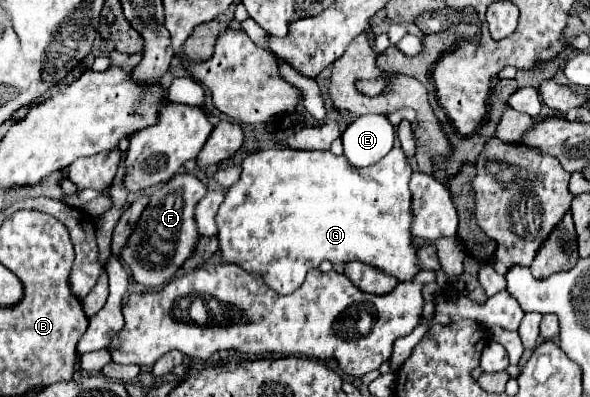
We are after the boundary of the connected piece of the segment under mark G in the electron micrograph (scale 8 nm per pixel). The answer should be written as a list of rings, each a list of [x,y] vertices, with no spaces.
[[[392,147],[390,153],[388,153],[386,157],[382,157],[376,165],[370,165],[370,167],[364,167],[364,169],[352,167],[344,155],[336,157],[336,155],[332,155],[330,151],[268,149],[268,151],[250,153],[250,155],[244,159],[244,163],[242,163],[240,181],[228,189],[226,199],[224,199],[224,203],[220,205],[220,211],[218,211],[218,217],[216,217],[218,237],[220,237],[220,253],[222,253],[222,257],[224,257],[226,263],[236,263],[236,265],[244,267],[246,271],[252,271],[252,273],[262,275],[264,281],[266,281],[272,289],[276,289],[278,293],[282,293],[282,295],[294,293],[294,291],[300,287],[300,283],[304,281],[306,271],[312,269],[312,267],[318,267],[324,259],[332,261],[334,265],[338,265],[338,263],[348,263],[348,261],[360,261],[360,263],[366,263],[366,265],[376,267],[378,271],[384,271],[386,275],[394,275],[400,283],[412,281],[412,279],[422,271],[422,265],[420,265],[420,261],[418,261],[418,249],[414,247],[414,235],[412,235],[412,211],[410,211],[412,195],[410,195],[410,189],[408,189],[410,175],[412,175],[410,163],[408,163],[408,159],[406,159],[406,155],[404,155],[404,151],[402,151],[400,147]]]

